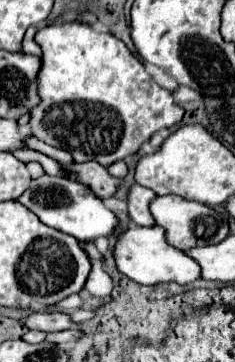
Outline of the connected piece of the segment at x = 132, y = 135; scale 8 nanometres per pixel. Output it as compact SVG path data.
M72 21L72 23L50 25L50 27L40 29L40 31L36 33L34 41L36 41L36 43L40 45L40 49L42 49L42 57L40 57L42 65L40 65L40 71L38 71L38 93L40 93L40 103L38 103L36 107L30 109L30 131L32 131L32 135L38 137L40 141L44 141L44 143L48 143L48 145L52 145L52 147L58 147L58 149L68 151L68 153L72 155L74 163L98 161L100 165L108 167L108 165L112 165L112 163L116 163L116 161L120 161L120 159L124 159L124 157L136 153L136 151L140 149L140 145L142 145L144 141L148 141L158 129L162 129L162 127L172 127L172 125L176 125L176 123L182 121L184 111L174 103L172 93L170 93L168 89L160 87L160 85L148 75L148 71L144 69L144 65L142 65L142 63L128 51L128 47L126 47L120 39L116 39L114 35L110 35L110 33L98 33L98 31L90 29L90 27L84 25L84 23Z

